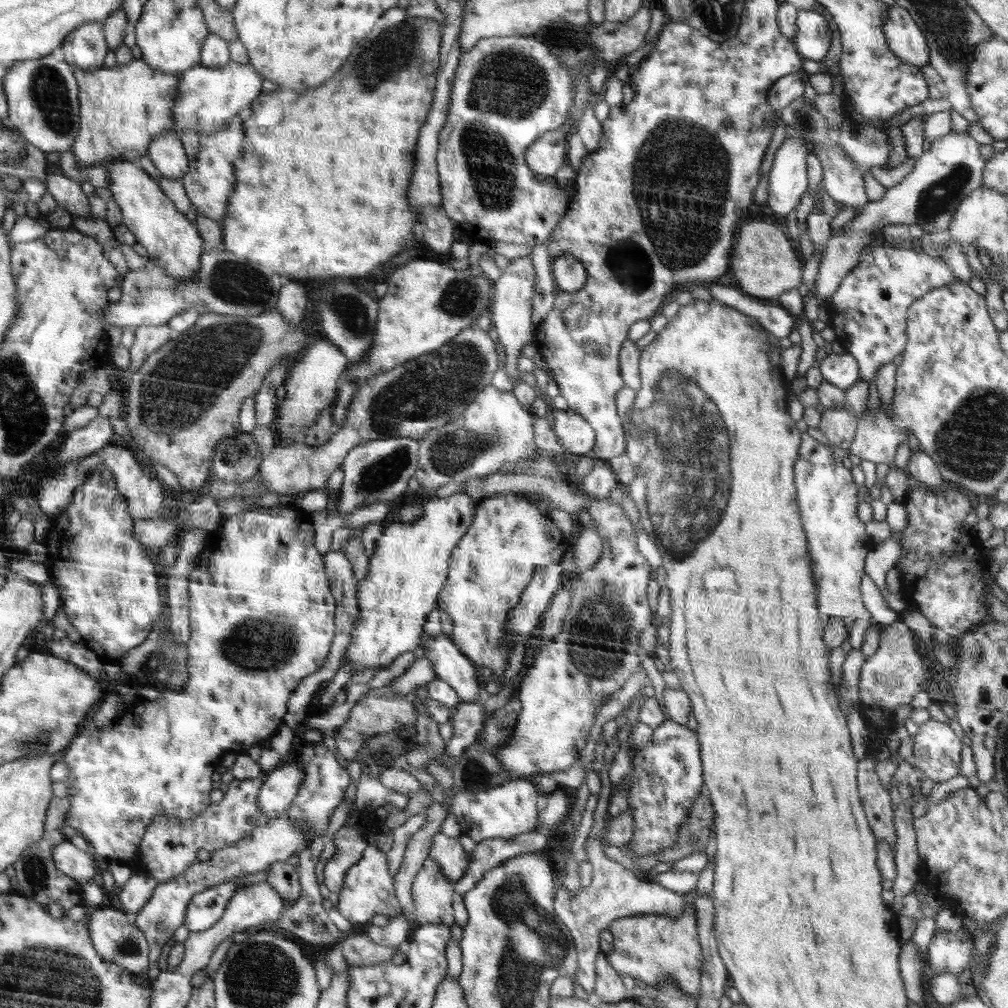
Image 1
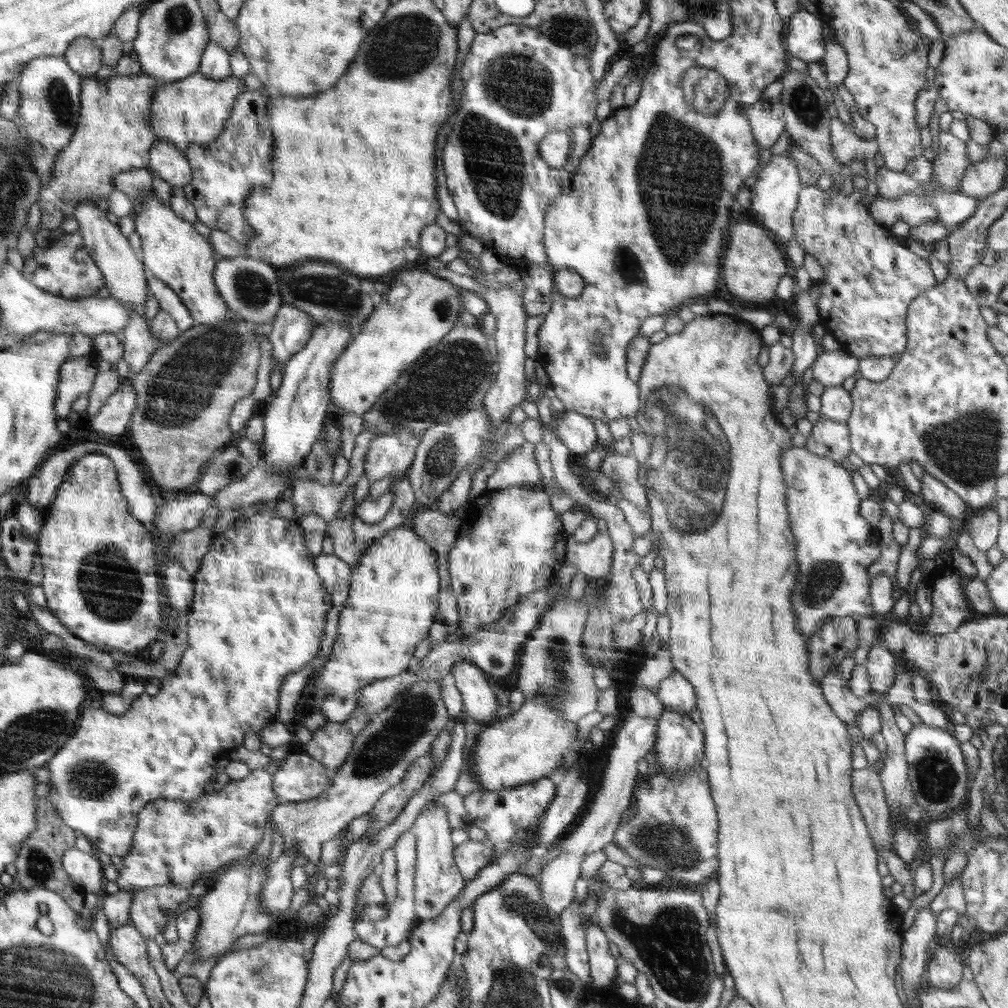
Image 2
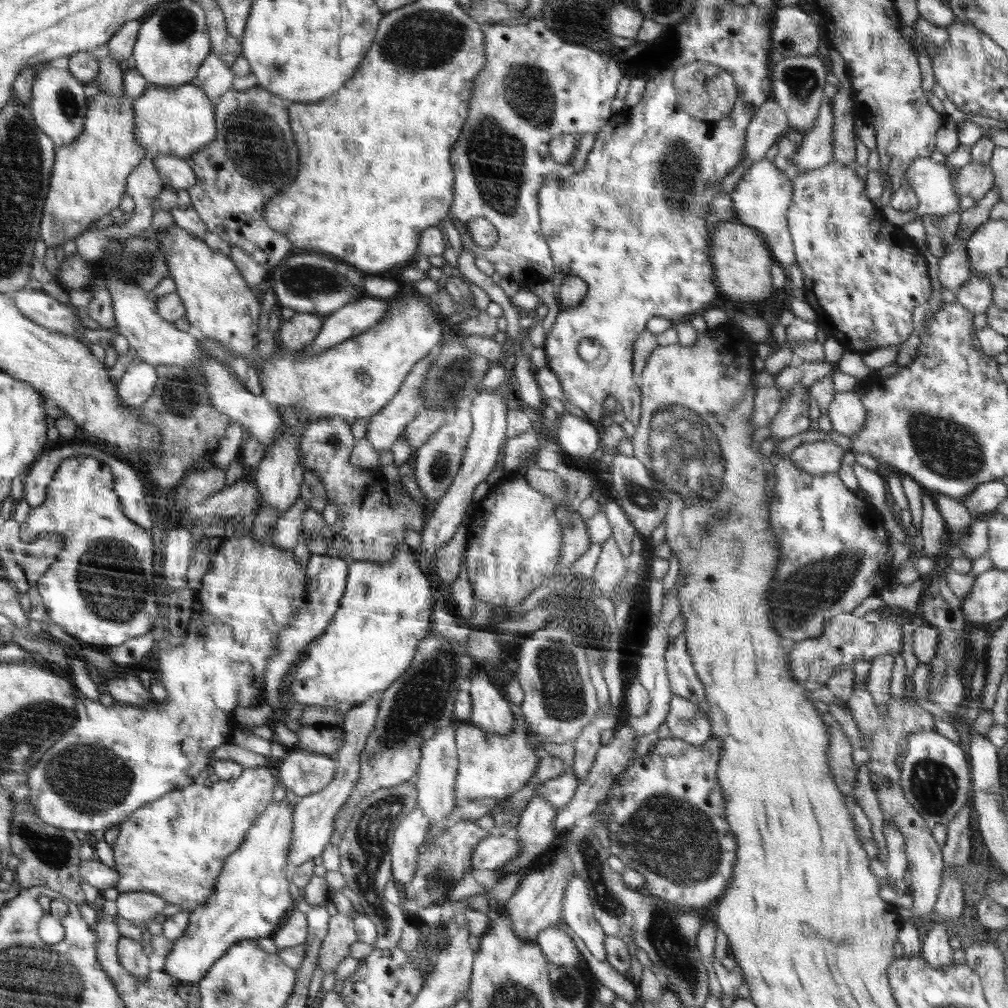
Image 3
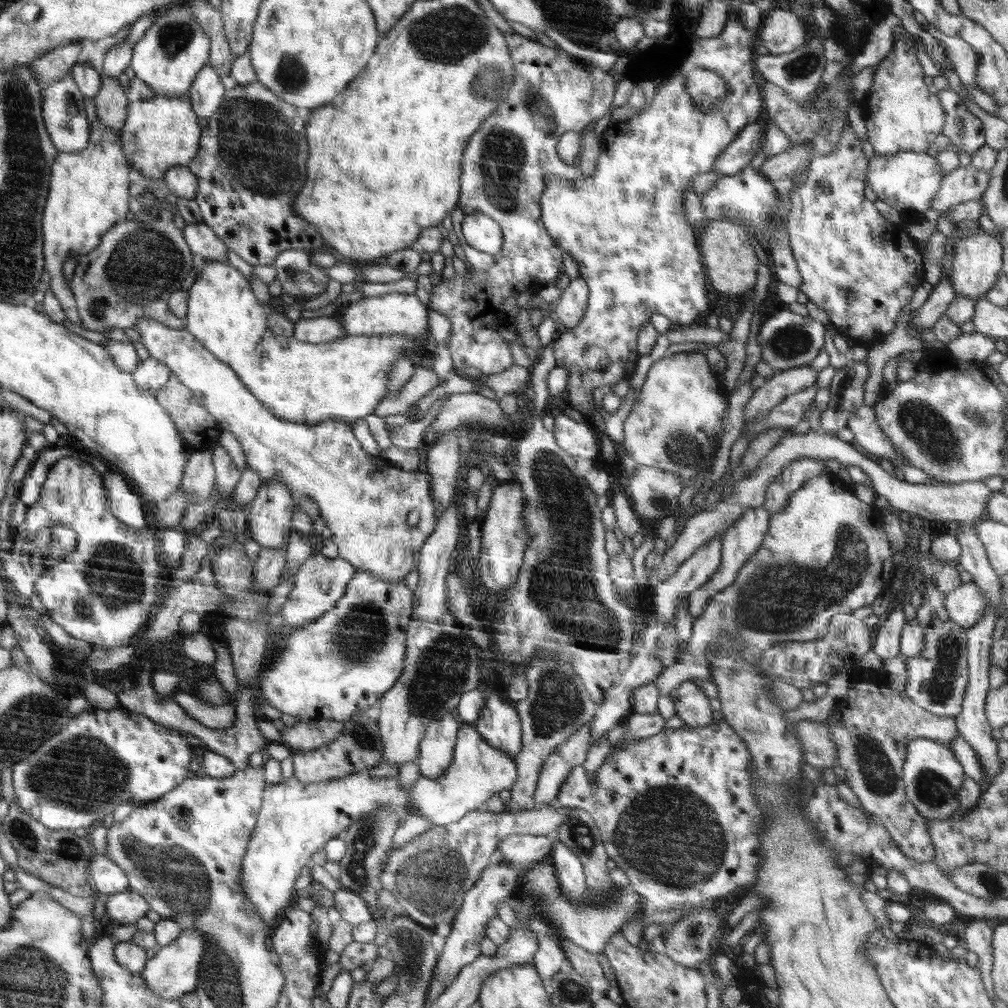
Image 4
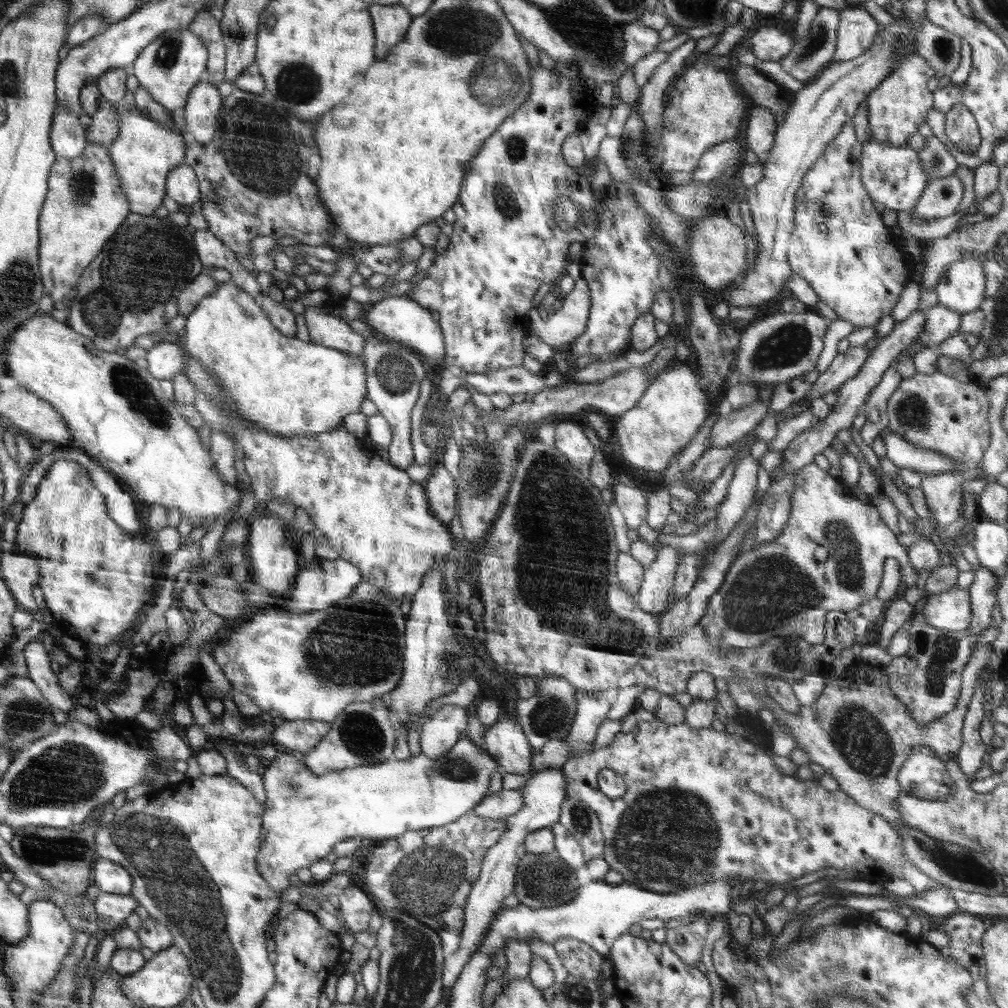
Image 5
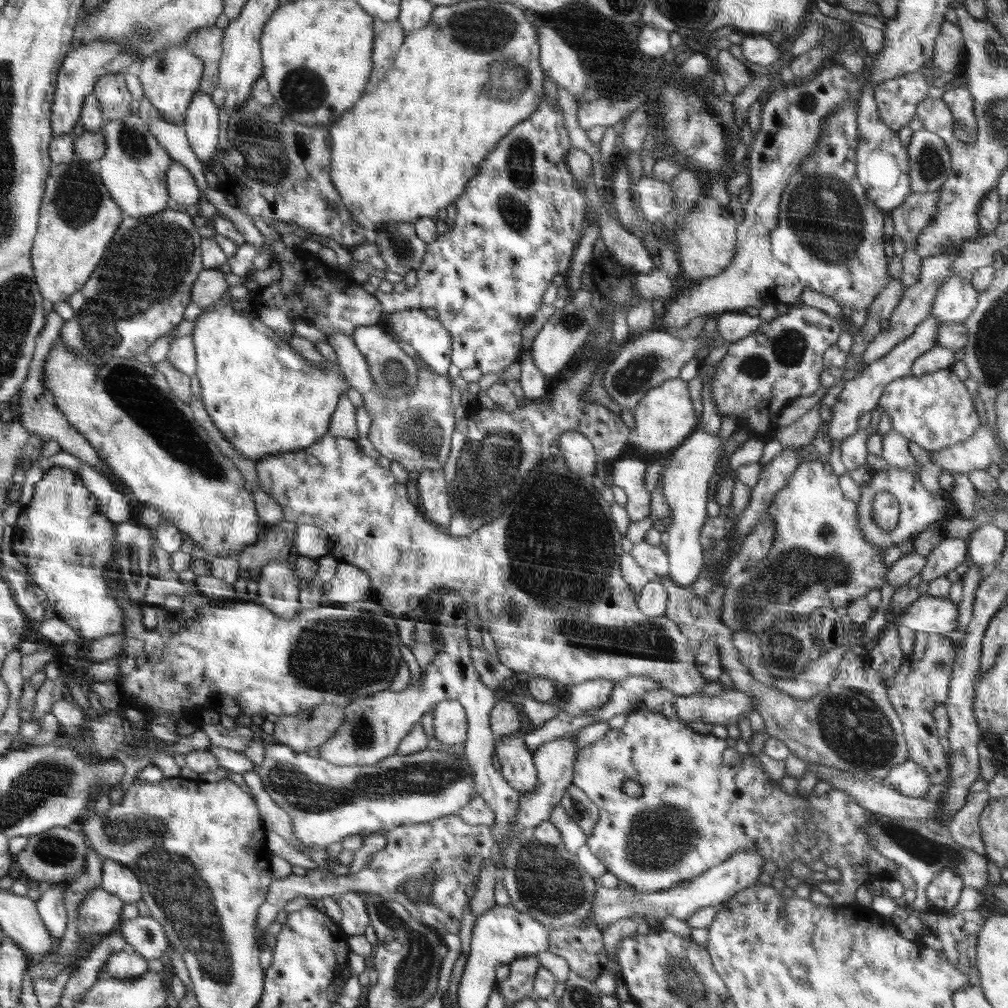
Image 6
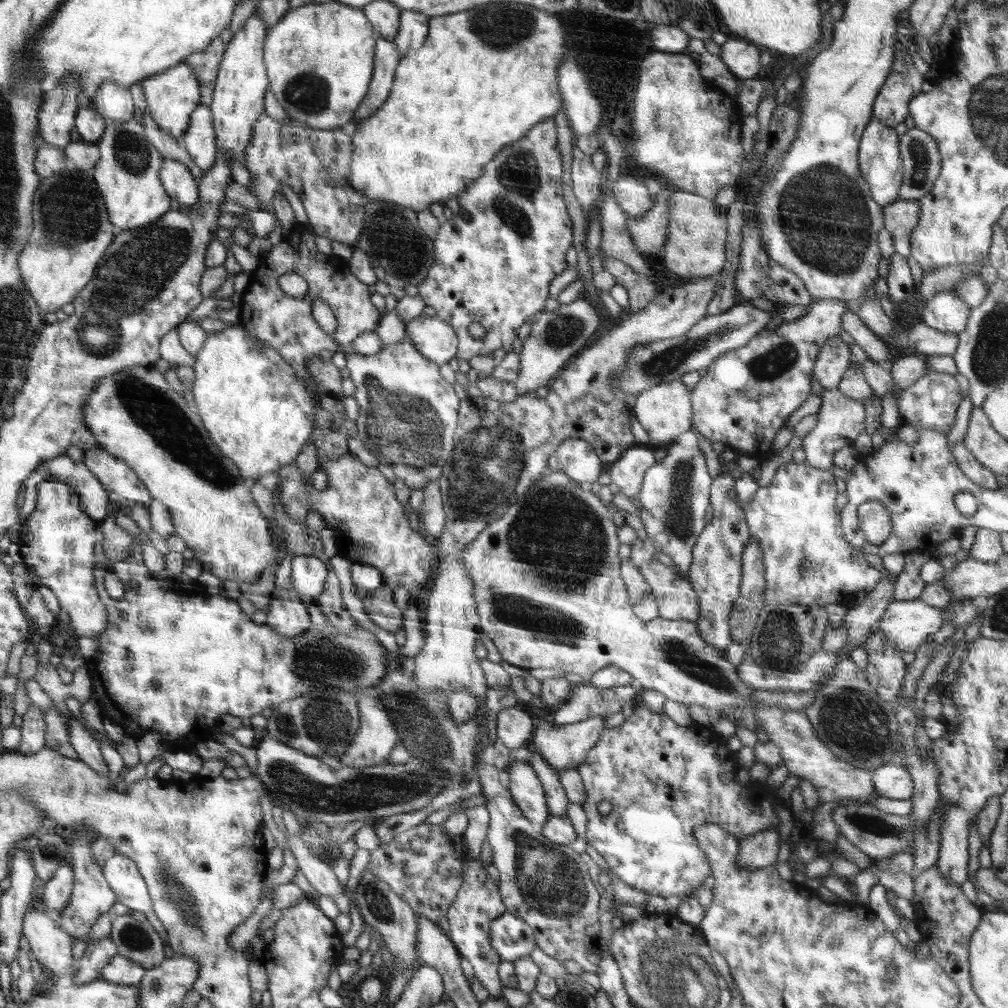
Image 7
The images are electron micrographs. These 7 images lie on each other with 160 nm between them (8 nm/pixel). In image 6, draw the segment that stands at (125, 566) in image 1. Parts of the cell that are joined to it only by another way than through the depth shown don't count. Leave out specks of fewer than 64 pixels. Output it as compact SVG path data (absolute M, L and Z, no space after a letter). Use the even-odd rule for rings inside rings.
M52 468L37 483L34 498L23 505L12 526L14 556L46 593L56 617L88 640L123 630L123 610L106 579L106 566L116 551L116 524L100 509L80 476L66 468Z

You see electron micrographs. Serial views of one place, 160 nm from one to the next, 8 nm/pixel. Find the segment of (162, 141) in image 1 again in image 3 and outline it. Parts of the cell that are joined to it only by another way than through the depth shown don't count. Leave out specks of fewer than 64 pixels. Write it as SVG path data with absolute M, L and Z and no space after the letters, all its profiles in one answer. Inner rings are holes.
M163 154L152 161L164 186L188 190L198 182L194 169L182 157Z

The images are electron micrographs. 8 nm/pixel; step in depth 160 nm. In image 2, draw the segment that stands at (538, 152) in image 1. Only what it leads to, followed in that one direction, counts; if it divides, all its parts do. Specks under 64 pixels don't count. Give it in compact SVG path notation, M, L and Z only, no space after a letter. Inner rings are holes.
M570 131L548 133L539 143L539 155L552 168L561 170L572 152L573 136Z

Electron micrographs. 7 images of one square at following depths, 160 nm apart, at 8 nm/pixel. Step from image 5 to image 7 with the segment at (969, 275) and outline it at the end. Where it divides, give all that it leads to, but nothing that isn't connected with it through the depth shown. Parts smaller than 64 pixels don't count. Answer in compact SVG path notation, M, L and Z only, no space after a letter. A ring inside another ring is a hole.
M952 290L937 292L921 308L920 321L938 332L959 335L966 329L971 306Z

